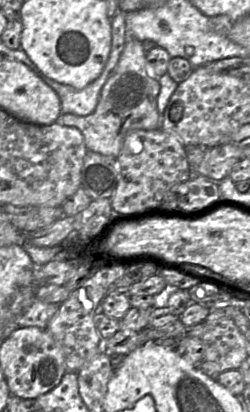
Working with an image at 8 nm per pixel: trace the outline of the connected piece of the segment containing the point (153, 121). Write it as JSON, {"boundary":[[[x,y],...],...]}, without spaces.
{"boundary":[[[129,37],[116,68],[101,90],[94,112],[87,116],[62,114],[58,119],[62,125],[81,131],[88,151],[117,157],[129,131],[161,128],[157,108],[160,83],[149,70],[146,54],[142,41]]]}

